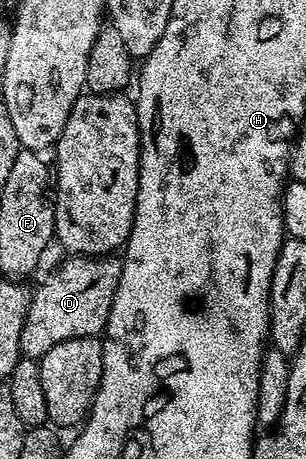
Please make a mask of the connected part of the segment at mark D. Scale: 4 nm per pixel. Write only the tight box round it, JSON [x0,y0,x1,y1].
[21,256,121,359]

